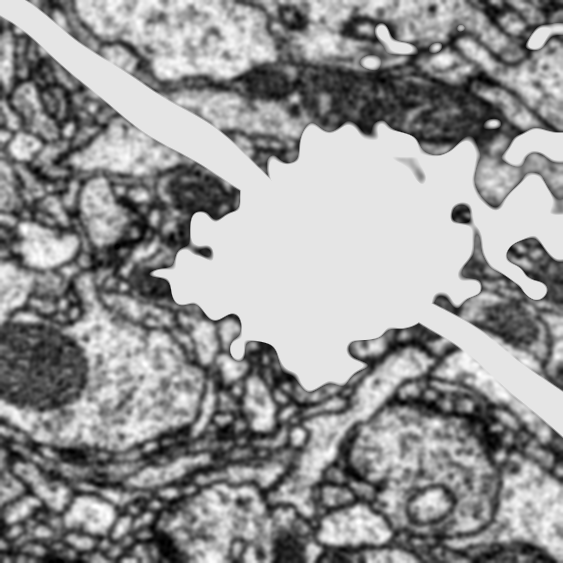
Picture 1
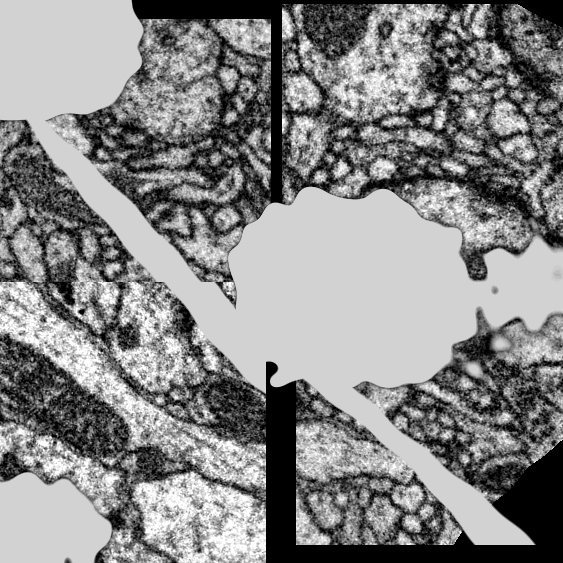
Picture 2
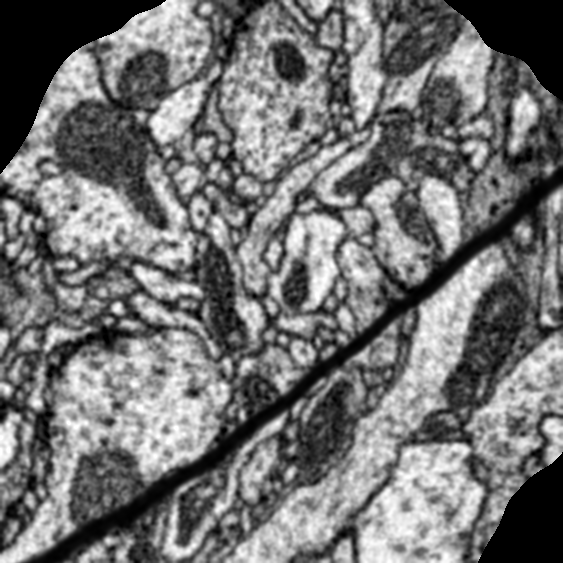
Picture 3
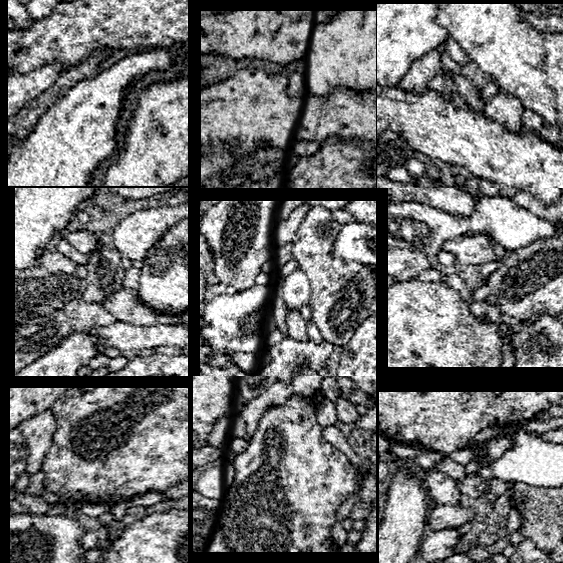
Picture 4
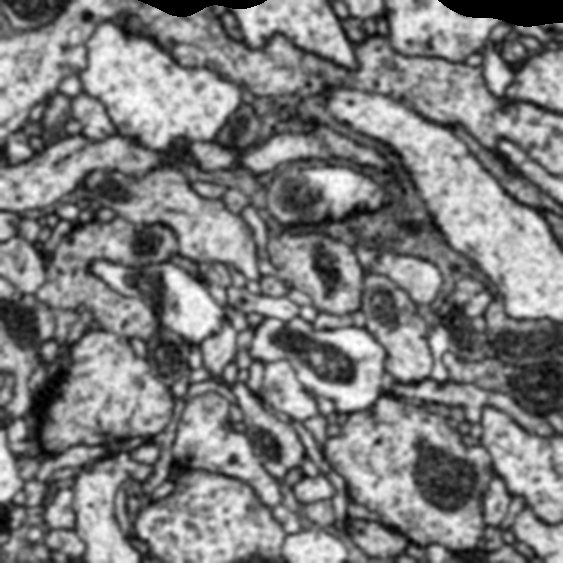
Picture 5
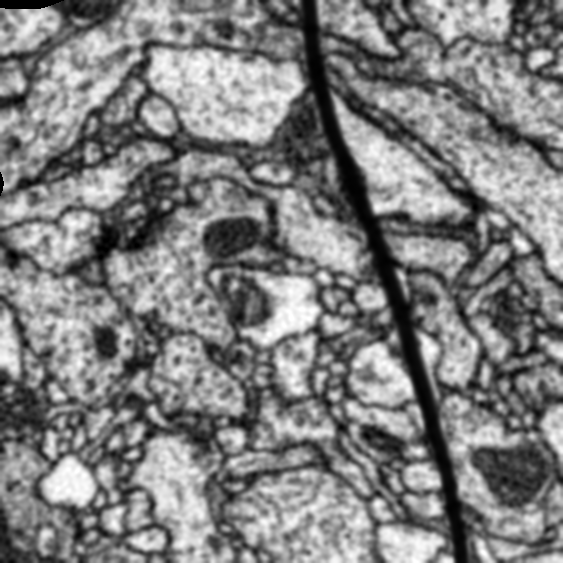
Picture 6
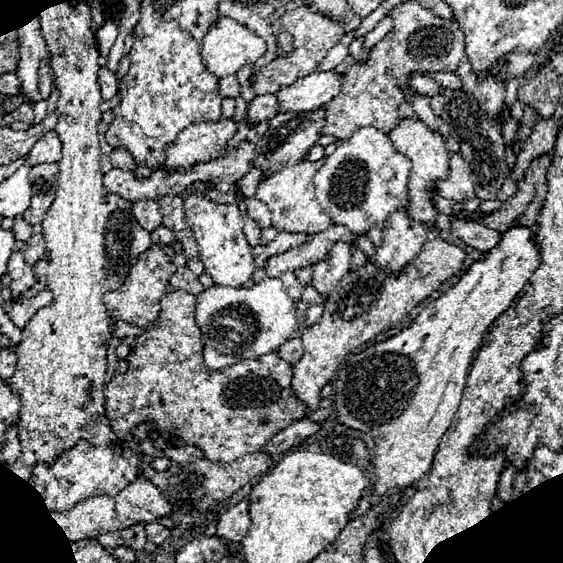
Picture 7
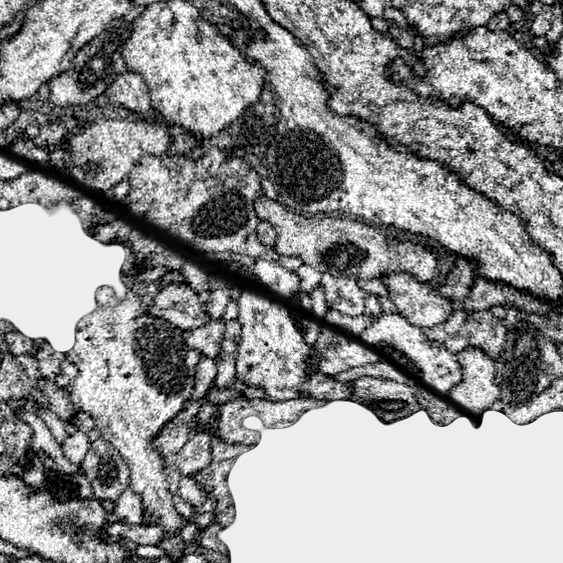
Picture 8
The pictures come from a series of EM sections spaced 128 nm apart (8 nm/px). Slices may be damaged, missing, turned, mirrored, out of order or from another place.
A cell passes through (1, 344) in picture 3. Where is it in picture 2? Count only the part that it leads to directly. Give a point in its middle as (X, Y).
(519, 146)

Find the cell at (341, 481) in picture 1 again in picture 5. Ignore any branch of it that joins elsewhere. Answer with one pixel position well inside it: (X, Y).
(322, 512)

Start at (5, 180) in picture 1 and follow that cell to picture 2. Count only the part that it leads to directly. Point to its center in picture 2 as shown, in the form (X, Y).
(487, 441)

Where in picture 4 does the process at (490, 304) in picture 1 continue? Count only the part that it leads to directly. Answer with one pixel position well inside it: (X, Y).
(125, 308)

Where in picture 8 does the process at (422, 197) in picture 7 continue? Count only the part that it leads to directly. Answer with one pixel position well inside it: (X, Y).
(474, 397)

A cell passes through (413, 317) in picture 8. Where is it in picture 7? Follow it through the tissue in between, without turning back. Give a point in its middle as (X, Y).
(401, 240)

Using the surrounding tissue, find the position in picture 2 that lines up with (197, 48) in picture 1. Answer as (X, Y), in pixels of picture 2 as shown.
(217, 515)

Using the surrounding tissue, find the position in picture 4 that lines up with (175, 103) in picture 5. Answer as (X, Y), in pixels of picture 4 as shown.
(348, 64)

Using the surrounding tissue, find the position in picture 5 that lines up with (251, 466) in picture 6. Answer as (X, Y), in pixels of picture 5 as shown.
(165, 483)

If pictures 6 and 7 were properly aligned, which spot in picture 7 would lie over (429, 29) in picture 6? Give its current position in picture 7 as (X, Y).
(532, 477)

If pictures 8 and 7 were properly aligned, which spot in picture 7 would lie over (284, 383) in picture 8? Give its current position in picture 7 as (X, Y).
(214, 183)

